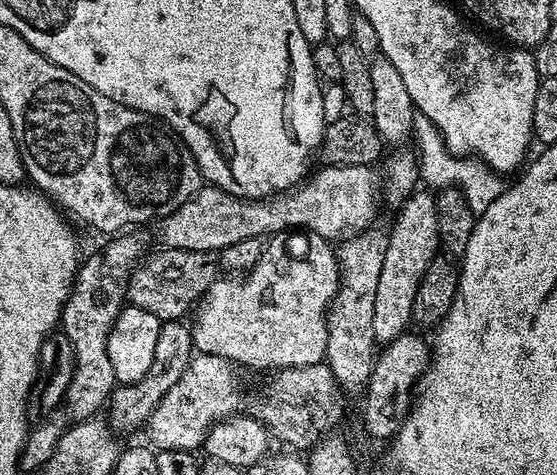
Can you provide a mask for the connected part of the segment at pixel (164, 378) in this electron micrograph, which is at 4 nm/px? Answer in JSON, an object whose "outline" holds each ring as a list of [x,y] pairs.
{"outline":[[[183,320],[162,323],[157,332],[157,349],[153,351],[153,364],[149,372],[137,382],[116,385],[115,391],[111,394],[105,418],[112,431],[119,436],[131,434],[134,430],[142,431],[154,409],[161,404],[161,398],[165,396],[165,392],[180,379],[192,357],[190,325]]]}

